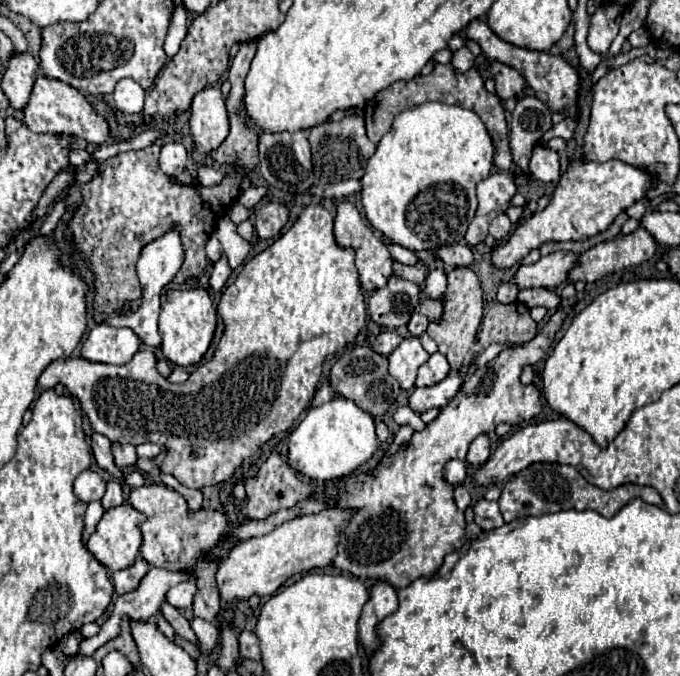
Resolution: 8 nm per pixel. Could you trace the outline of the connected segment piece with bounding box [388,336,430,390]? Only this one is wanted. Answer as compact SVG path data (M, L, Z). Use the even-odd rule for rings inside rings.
M410 336L404 338L402 344L388 356L390 374L400 382L402 390L412 390L418 368L430 358L430 354L422 348L420 340Z

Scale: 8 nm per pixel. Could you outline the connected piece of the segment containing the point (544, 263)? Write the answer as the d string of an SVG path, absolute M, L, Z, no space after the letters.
M552 252L542 256L538 262L530 266L520 266L514 276L510 278L512 284L518 286L518 290L524 288L554 288L566 282L568 270L576 264L574 252Z

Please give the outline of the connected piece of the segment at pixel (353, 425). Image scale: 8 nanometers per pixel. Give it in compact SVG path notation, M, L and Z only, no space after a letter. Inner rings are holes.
M334 398L318 408L310 408L304 420L290 432L288 436L288 464L300 472L302 476L314 480L314 482L330 482L344 476L350 476L358 466L368 462L378 448L376 432L374 432L374 420L370 414L360 410L352 400L346 398Z

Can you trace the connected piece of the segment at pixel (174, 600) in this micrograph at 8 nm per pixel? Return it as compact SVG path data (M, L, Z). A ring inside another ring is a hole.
M186 580L186 582L170 588L166 594L166 600L178 610L186 610L186 608L192 608L192 600L194 600L196 590L198 588L196 588L194 580Z

